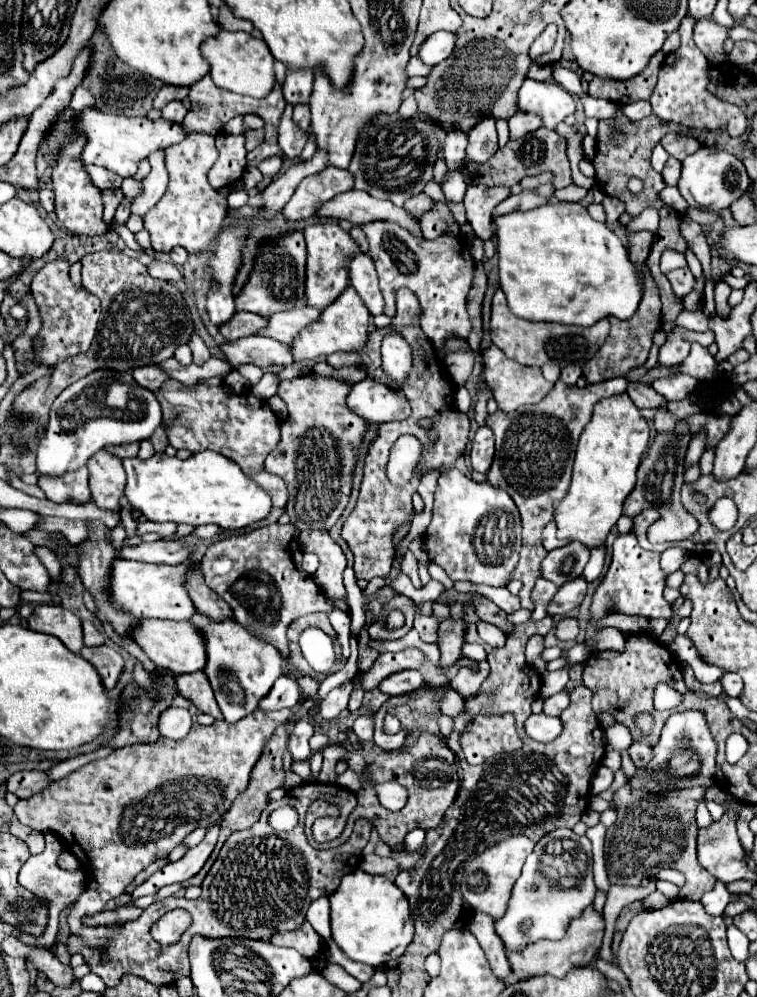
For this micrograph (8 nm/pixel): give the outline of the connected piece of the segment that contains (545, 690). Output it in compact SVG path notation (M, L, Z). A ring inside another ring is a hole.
M565 665L563 669L559 671L553 671L553 673L545 673L543 675L543 685L541 685L541 695L545 697L551 697L553 691L563 691L565 689L565 683L569 679L569 669L571 665Z

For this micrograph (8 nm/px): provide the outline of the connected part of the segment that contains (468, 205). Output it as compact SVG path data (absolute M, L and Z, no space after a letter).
M469 185L463 205L467 209L467 221L471 223L479 239L491 239L491 213L493 209L509 197L507 187L485 187Z

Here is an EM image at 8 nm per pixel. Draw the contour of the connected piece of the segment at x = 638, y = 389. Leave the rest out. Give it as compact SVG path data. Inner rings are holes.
M629 381L627 393L629 393L629 397L633 399L633 403L635 403L639 409L643 409L643 407L661 407L661 405L665 405L665 397L661 397L655 389L651 389L649 385L643 385L643 383Z

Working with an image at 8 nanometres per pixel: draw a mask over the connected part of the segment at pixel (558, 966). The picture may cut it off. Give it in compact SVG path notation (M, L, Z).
M589 905L589 909L585 909L585 913L581 913L581 917L575 917L567 929L567 935L559 941L549 941L549 939L541 939L537 943L529 943L523 951L519 953L507 953L507 959L511 963L511 969L515 971L517 979L527 979L533 975L555 975L555 977L565 977L569 973L569 969L577 967L577 965L591 965L593 957L597 955L599 947L601 947L601 939L603 939L603 931L605 931L605 919L603 913L597 913L593 905Z

